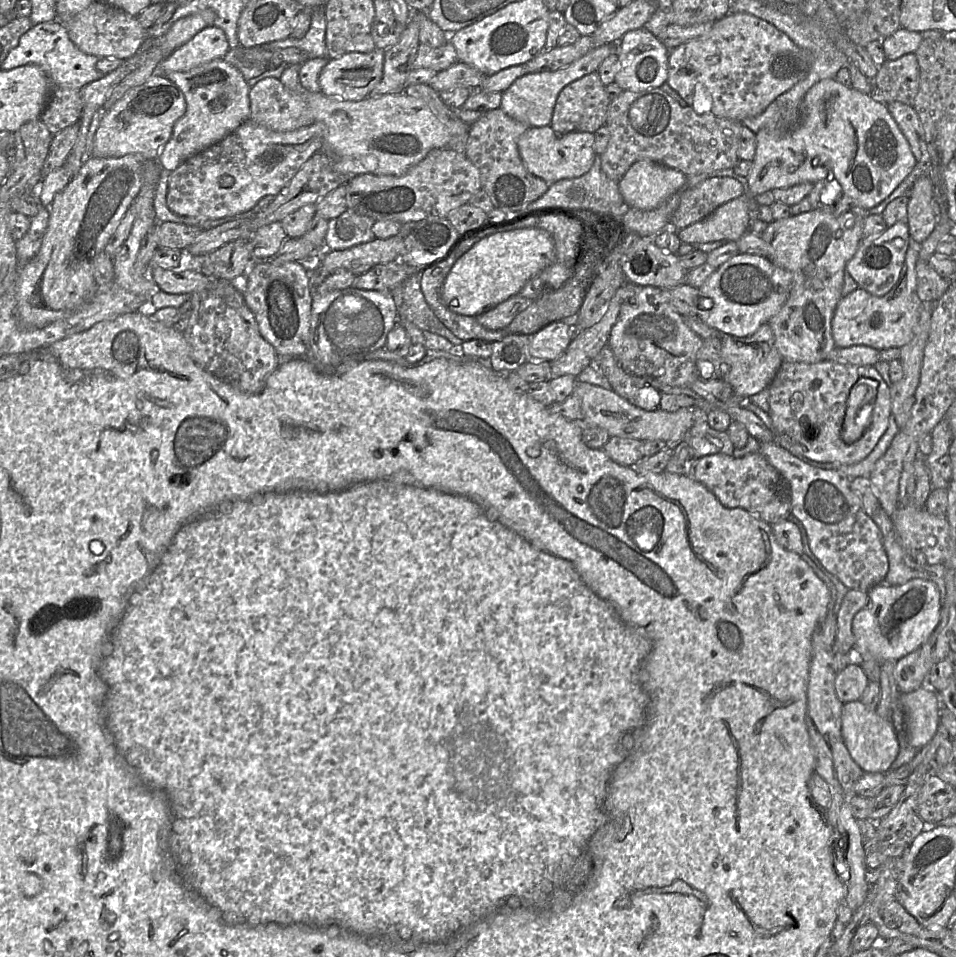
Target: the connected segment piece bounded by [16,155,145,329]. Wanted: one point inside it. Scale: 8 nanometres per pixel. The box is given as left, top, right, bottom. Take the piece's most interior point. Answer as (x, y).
(59, 280)

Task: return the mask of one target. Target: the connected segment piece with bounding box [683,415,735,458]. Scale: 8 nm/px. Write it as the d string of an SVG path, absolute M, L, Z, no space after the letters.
M699 415L685 434L683 441L690 446L694 458L718 453L733 455L735 451L727 431L711 428L708 422Z

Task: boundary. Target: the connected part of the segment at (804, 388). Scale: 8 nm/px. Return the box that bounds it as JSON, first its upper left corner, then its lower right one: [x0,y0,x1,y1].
[768,360,892,465]

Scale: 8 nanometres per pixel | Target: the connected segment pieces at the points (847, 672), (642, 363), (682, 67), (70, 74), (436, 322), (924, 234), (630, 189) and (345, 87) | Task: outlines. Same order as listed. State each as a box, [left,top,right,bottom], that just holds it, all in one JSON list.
[[834,662,869,704],[608,286,703,388],[666,13,810,122],[1,20,106,90],[399,271,463,350],[907,167,938,244],[619,160,686,210],[319,48,384,101]]

